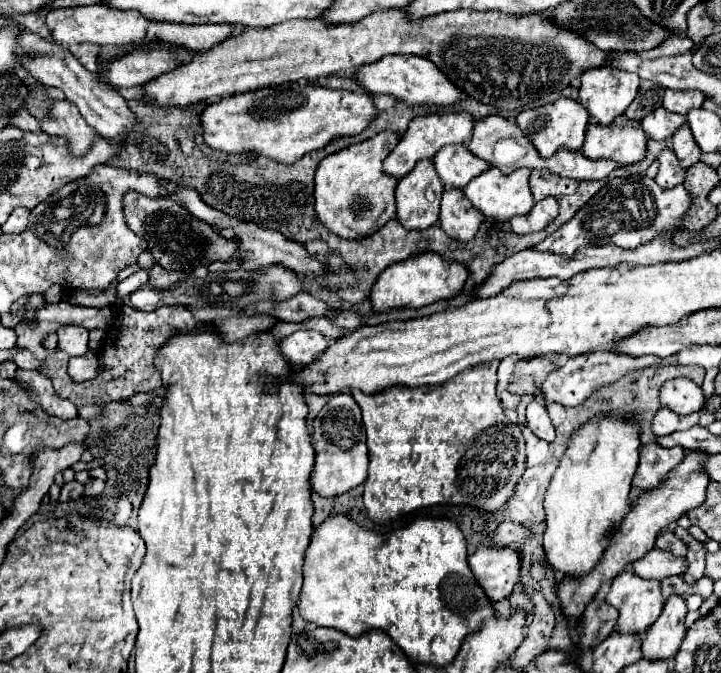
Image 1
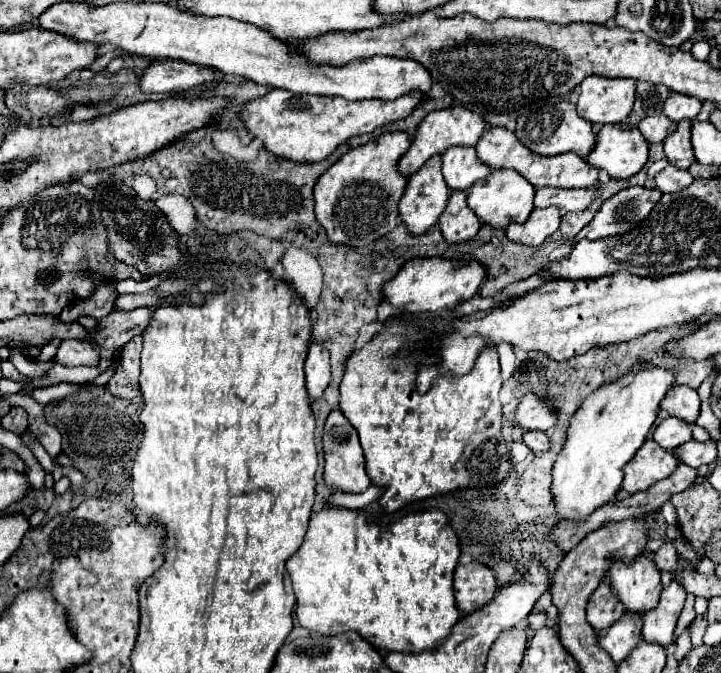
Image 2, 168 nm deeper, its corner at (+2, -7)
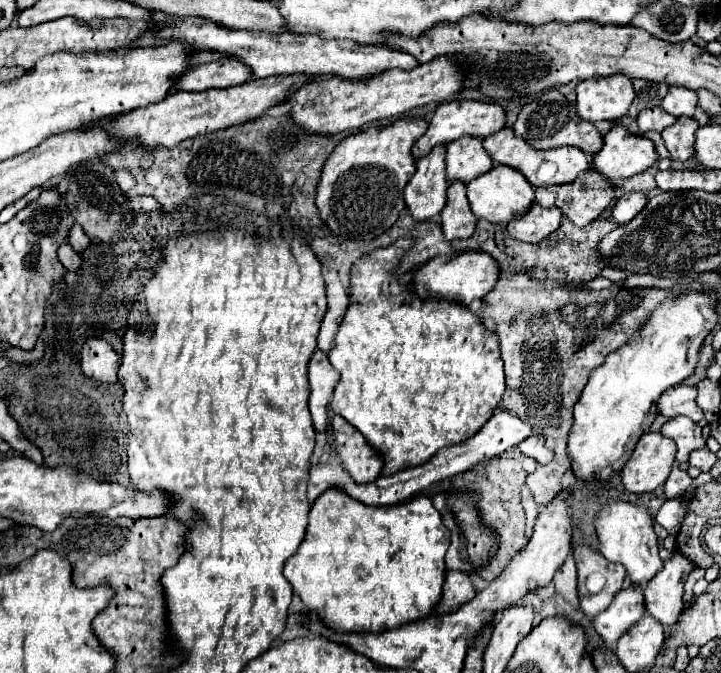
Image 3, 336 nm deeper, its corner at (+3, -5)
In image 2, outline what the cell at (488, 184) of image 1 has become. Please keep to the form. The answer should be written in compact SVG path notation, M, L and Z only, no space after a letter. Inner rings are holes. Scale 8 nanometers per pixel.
M499 169L491 171L483 181L471 185L467 191L467 203L483 223L503 229L503 225L527 221L529 213L533 211L533 193L535 187L527 185L527 181L523 181L523 175L515 173L513 169Z

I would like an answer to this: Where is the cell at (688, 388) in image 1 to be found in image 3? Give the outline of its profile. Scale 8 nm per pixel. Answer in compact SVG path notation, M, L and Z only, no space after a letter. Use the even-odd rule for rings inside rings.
M676 385L670 391L666 391L658 399L658 411L668 419L686 415L694 423L698 423L704 417L702 409L696 405L696 387L688 387L688 385Z

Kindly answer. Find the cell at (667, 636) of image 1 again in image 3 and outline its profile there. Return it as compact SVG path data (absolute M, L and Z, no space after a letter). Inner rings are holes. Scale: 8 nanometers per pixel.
M674 551L674 555L664 561L662 571L658 571L658 575L644 587L646 613L658 619L664 627L672 627L680 617L684 609L684 583L694 567L696 565L690 563L690 559Z

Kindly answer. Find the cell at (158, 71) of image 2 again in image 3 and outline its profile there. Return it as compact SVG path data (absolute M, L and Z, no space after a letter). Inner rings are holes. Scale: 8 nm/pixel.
M218 59L208 65L198 65L188 69L176 81L178 91L204 91L204 89L224 89L248 81L250 67L238 63L238 59Z

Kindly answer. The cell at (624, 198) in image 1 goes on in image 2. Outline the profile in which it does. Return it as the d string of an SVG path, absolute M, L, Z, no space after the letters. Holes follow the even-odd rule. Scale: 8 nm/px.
M627 187L603 201L601 209L595 213L593 221L589 221L577 235L575 241L581 239L603 239L613 235L623 235L631 231L639 221L643 221L651 209L657 205L663 193L659 189L647 187Z

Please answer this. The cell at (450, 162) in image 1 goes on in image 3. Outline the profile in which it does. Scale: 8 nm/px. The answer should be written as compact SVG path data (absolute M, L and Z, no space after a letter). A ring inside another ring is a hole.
M462 137L446 145L446 173L450 181L470 183L494 167L494 161L478 137Z

